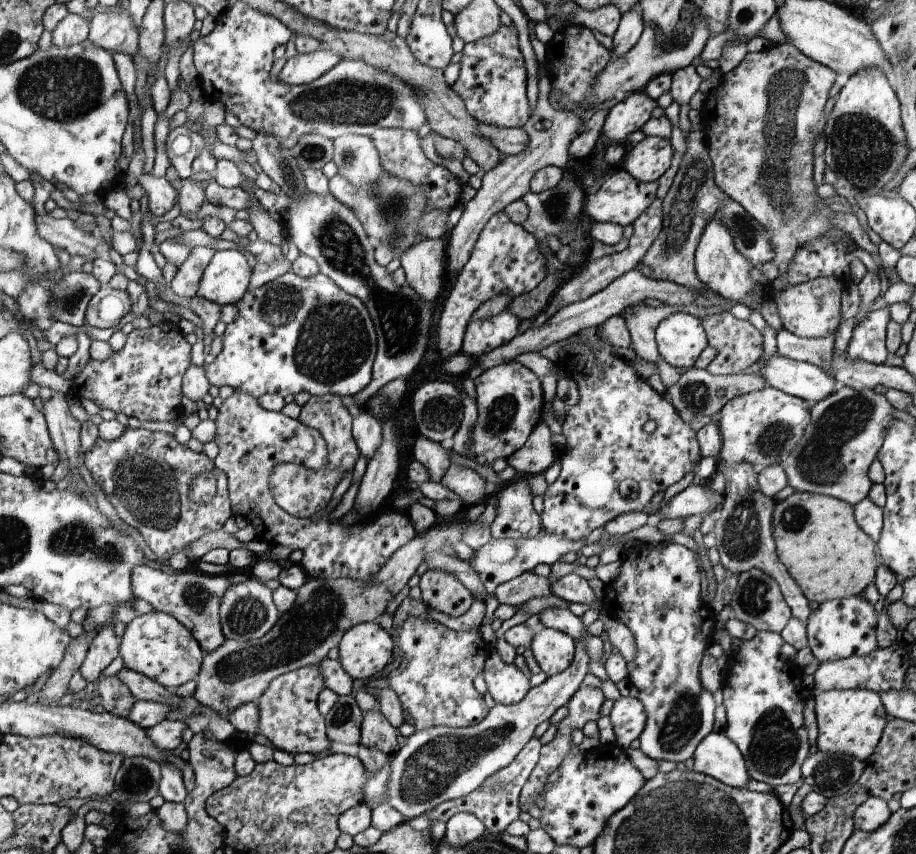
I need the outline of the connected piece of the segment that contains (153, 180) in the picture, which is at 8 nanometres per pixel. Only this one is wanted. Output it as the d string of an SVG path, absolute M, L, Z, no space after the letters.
M143 174L139 184L144 188L148 196L148 209L155 218L165 216L176 204L177 192L166 178Z

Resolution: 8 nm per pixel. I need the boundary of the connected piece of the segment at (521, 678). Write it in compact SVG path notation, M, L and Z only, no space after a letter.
M498 653L487 661L484 680L494 702L502 705L519 704L532 688L531 680L514 664L505 664Z

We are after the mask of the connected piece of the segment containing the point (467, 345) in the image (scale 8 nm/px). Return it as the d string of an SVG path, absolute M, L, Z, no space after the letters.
M506 310L488 319L471 319L463 337L463 354L478 358L488 355L496 348L504 347L504 344L509 344L521 334L522 321Z

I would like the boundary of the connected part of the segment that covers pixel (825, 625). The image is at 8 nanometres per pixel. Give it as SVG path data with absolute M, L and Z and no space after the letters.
M863 596L835 599L821 603L807 620L807 648L822 663L857 655L871 656L879 647L876 640L877 618L875 606Z

